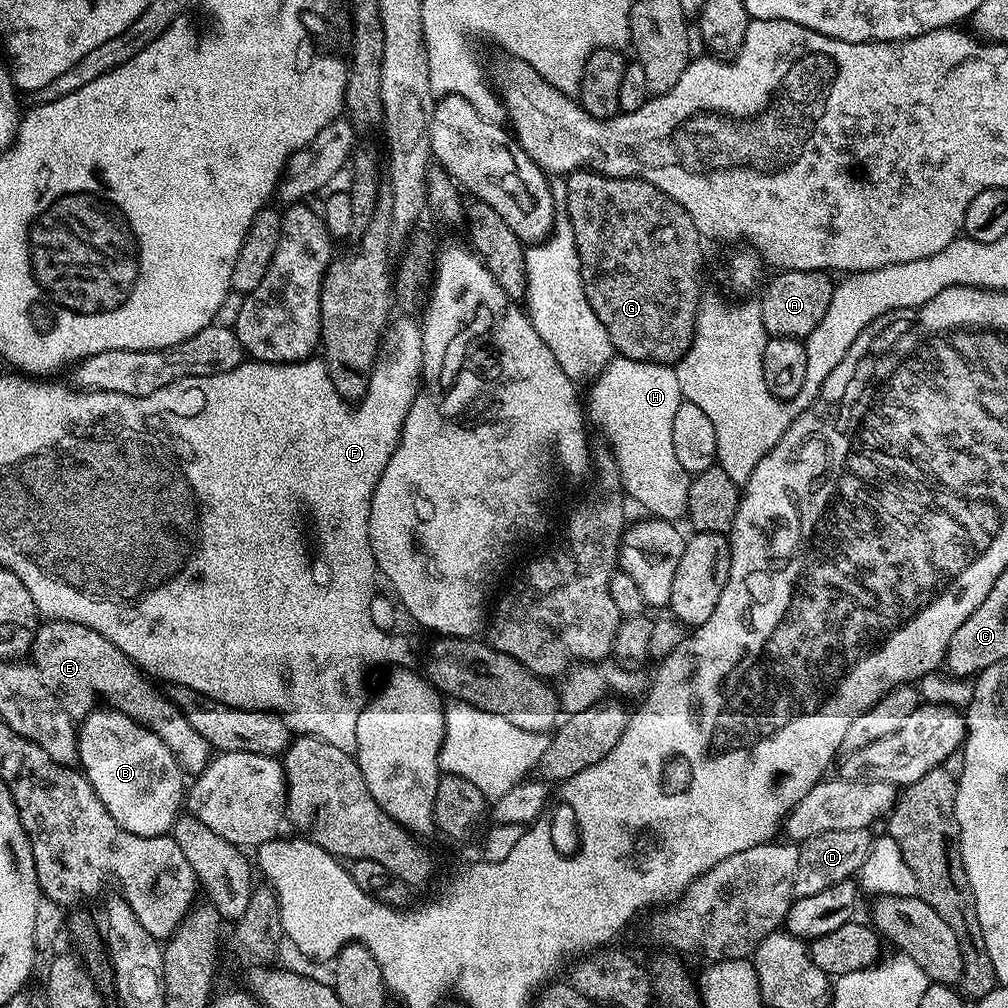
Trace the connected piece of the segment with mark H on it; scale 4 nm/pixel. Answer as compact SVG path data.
M613 355L608 365L591 381L586 400L586 416L600 427L605 436L607 447L616 460L616 472L620 476L619 487L628 491L632 500L637 500L645 508L649 517L657 520L679 521L688 511L688 491L692 476L682 470L678 457L674 454L674 413L682 402L675 367L655 364L645 360Z

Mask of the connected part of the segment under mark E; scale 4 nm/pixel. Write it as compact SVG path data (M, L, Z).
M44 620L32 640L30 660L42 682L57 695L63 709L74 721L83 720L93 711L92 695L101 696L107 707L116 708L158 734L158 738L170 746L185 773L199 774L208 765L210 747L206 738L191 728L178 706L163 691L160 693L152 685L155 683L145 675L140 665L118 650L118 646L102 638L98 630L90 630L90 626L78 622Z

